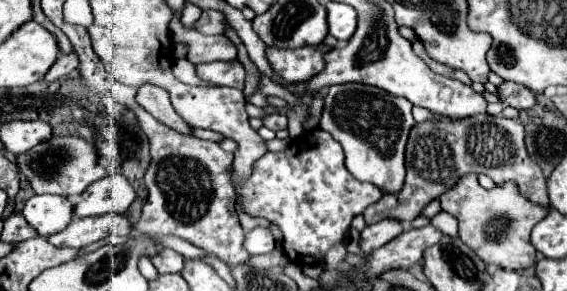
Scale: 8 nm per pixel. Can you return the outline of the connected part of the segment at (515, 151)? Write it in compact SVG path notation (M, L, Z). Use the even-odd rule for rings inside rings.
M475 115L461 121L449 121L437 117L437 123L421 123L415 125L405 151L405 165L407 165L407 179L405 187L399 195L381 197L377 203L369 205L363 211L365 223L373 225L383 219L397 219L401 223L413 221L421 215L421 209L435 197L443 195L451 189L461 177L467 173L485 173L489 175L495 185L503 185L513 181L523 197L527 197L535 205L549 207L547 197L547 181L539 165L527 155L525 149L525 129L519 121L505 119L503 115ZM433 163L433 171L431 171Z

